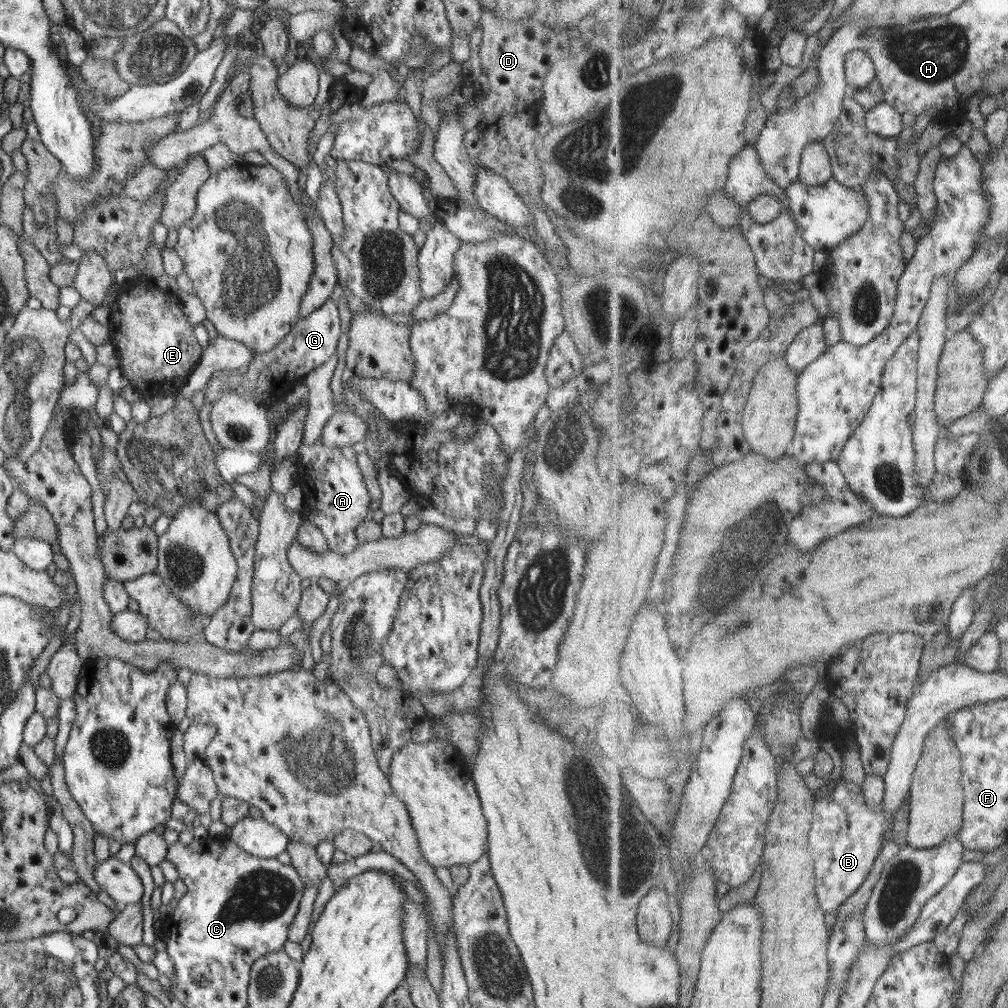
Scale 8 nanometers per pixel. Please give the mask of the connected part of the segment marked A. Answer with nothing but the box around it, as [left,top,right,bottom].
[297,437,372,554]

